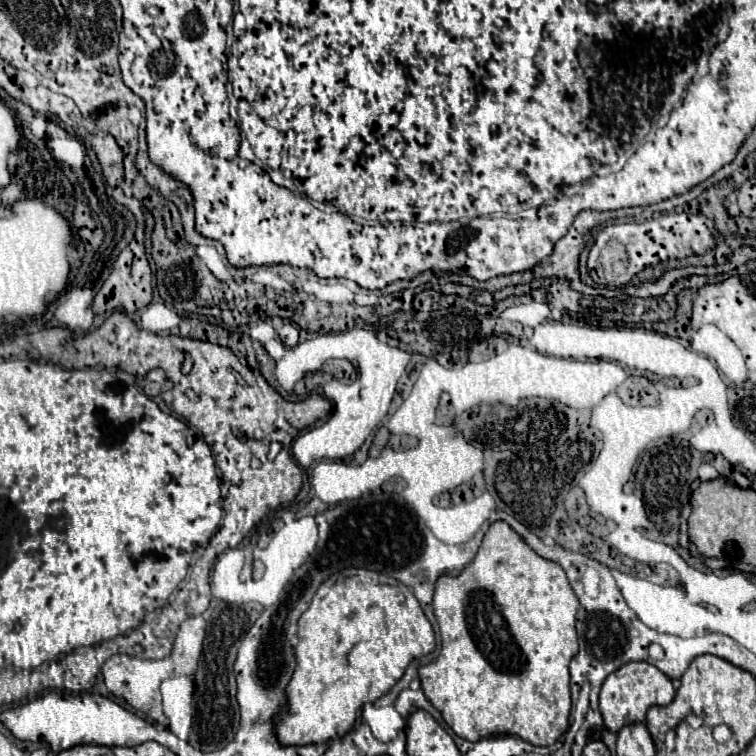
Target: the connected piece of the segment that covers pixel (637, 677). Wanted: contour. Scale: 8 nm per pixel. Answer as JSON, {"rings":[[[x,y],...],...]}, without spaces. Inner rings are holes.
{"rings":[[[628,662],[604,680],[600,690],[600,712],[604,716],[604,724],[612,732],[618,732],[626,724],[642,722],[650,706],[670,704],[674,700],[674,694],[676,694],[676,688],[662,670],[658,670],[648,662]]]}

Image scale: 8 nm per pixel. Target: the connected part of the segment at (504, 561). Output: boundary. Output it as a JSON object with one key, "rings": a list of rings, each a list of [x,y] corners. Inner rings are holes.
{"rings":[[[492,522],[474,560],[456,576],[438,576],[434,616],[440,626],[442,648],[430,664],[418,670],[426,698],[440,710],[444,722],[466,740],[510,732],[536,746],[556,742],[568,728],[572,704],[568,664],[578,652],[574,628],[578,606],[580,602],[560,564],[534,552],[508,522]]]}

